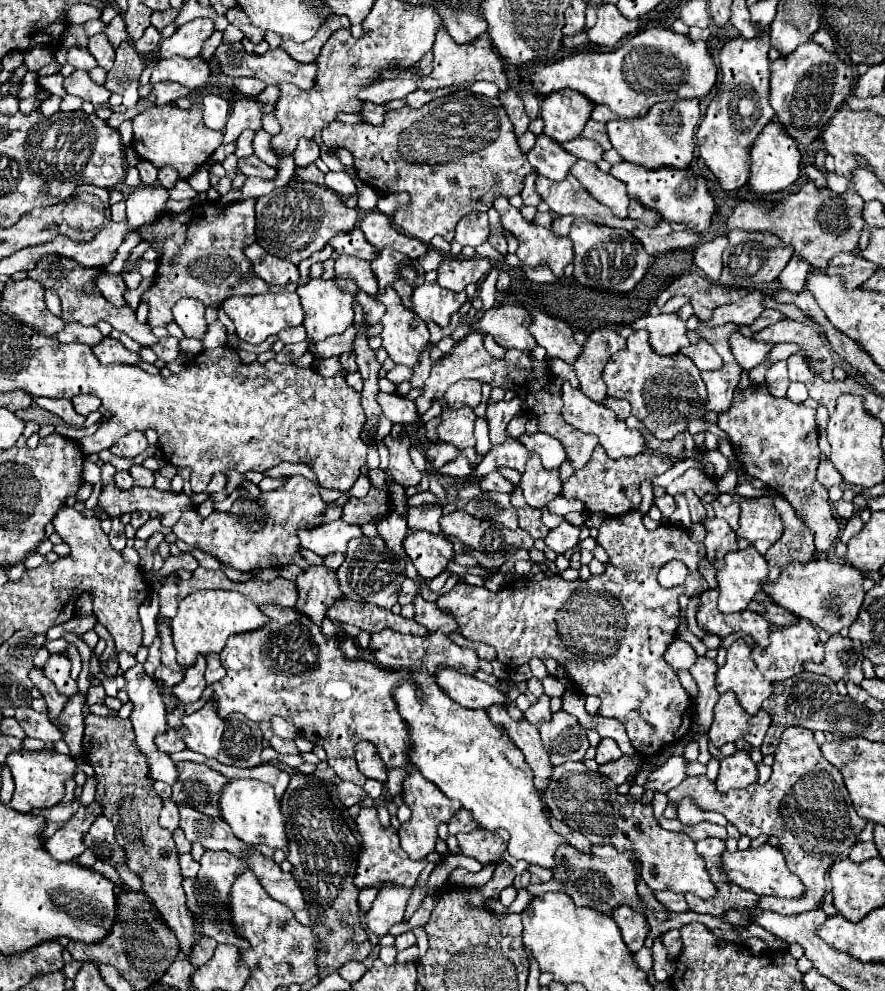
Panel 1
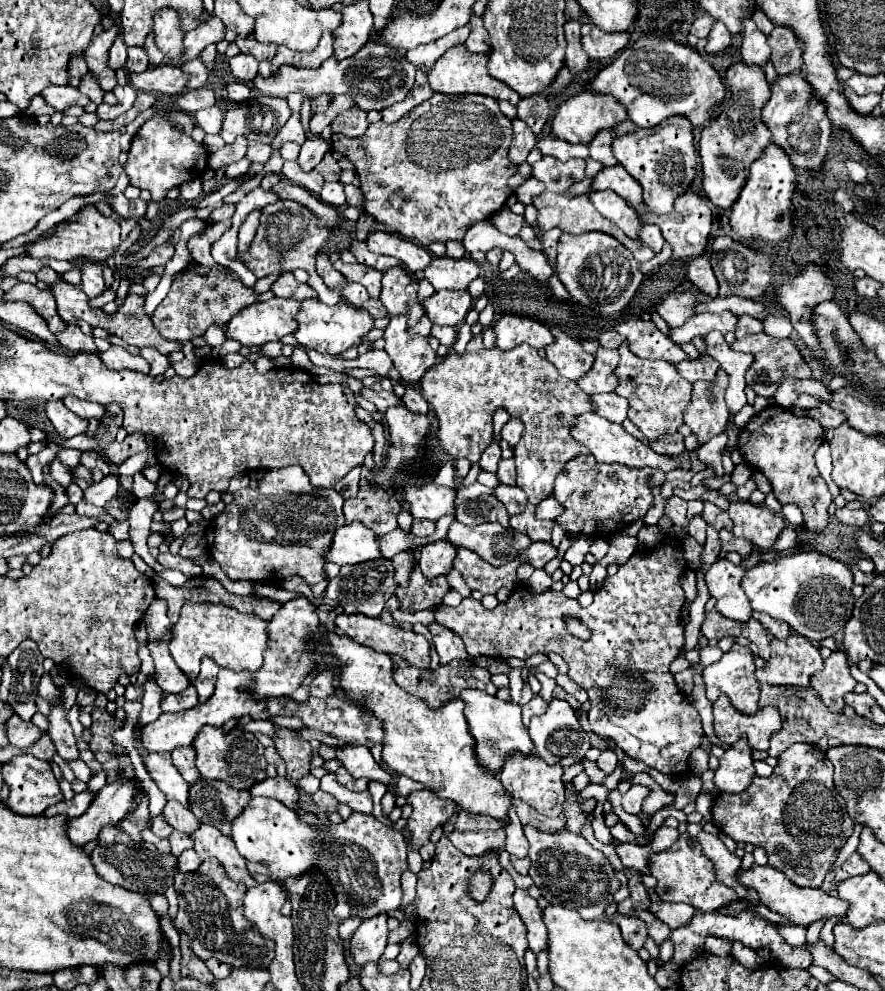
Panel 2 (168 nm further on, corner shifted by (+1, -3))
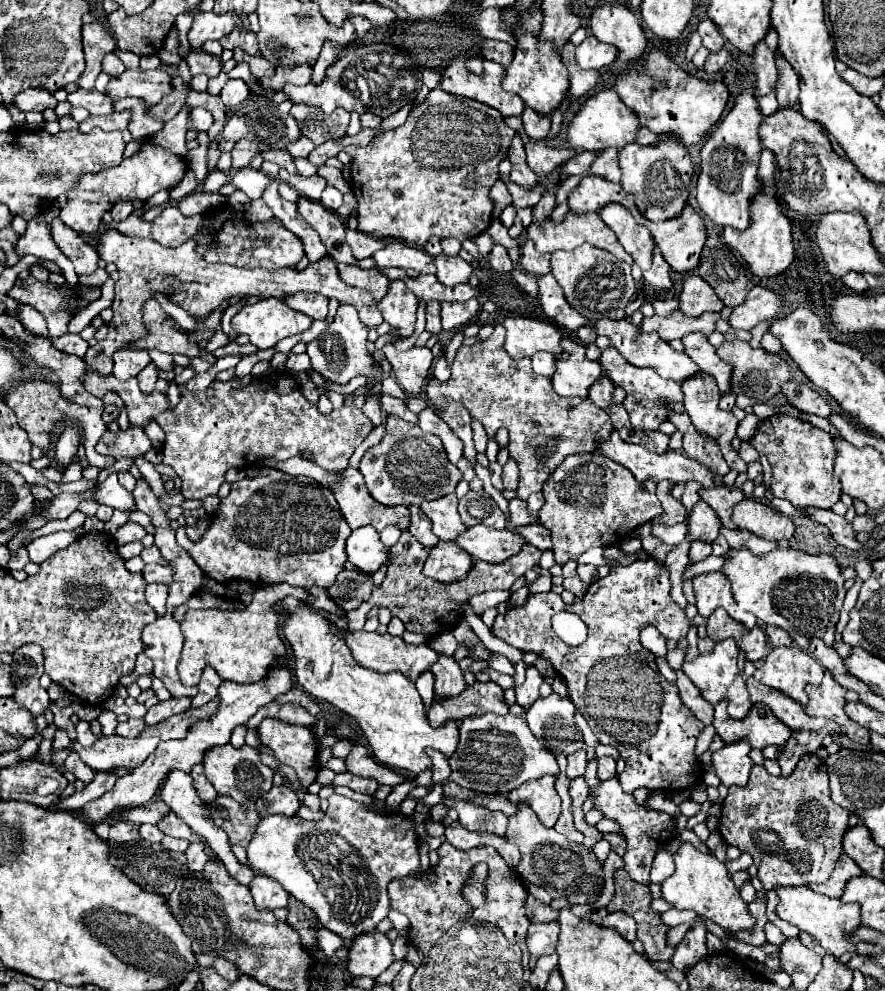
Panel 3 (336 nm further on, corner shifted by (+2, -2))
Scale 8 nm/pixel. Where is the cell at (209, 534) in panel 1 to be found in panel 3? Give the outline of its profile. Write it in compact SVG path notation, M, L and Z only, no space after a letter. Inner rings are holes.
M261 467L255 479L241 479L231 483L231 493L219 503L219 509L211 515L211 525L199 543L189 540L184 526L176 530L178 544L195 559L195 563L203 569L203 573L207 573L207 577L217 579L219 583L241 579L257 585L291 583L305 589L327 589L331 583L335 583L337 573L347 561L345 539L349 535L351 529L347 521L343 521L343 515L339 513L339 505L331 489L319 485L311 477L293 477L271 467Z

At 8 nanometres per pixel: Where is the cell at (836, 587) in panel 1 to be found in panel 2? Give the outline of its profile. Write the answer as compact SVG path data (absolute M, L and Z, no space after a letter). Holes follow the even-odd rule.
M798 552L770 562L758 562L746 570L742 590L756 612L784 620L796 634L808 640L824 640L846 626L854 608L850 568L822 552Z

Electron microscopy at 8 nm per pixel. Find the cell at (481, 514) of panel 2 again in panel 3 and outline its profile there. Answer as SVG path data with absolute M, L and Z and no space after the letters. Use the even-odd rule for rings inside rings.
M469 491L465 497L461 497L459 515L467 527L483 523L493 529L503 529L507 523L503 511L497 507L493 497L487 495L485 491L477 491L477 493Z

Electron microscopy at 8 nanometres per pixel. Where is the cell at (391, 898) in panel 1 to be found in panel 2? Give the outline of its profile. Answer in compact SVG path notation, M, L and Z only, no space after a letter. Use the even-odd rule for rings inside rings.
M386 914L368 918L358 926L354 936L350 938L348 950L358 966L366 966L382 958L384 948L386 948L386 936L388 936L386 920L388 920Z

